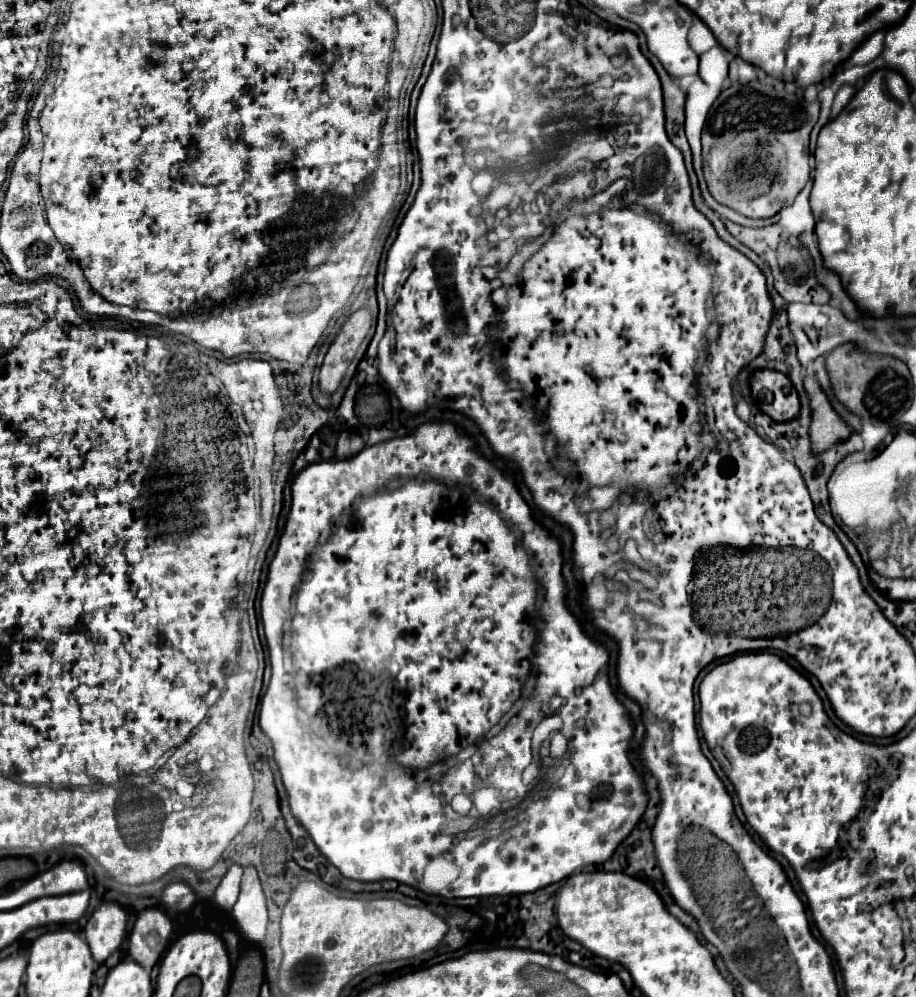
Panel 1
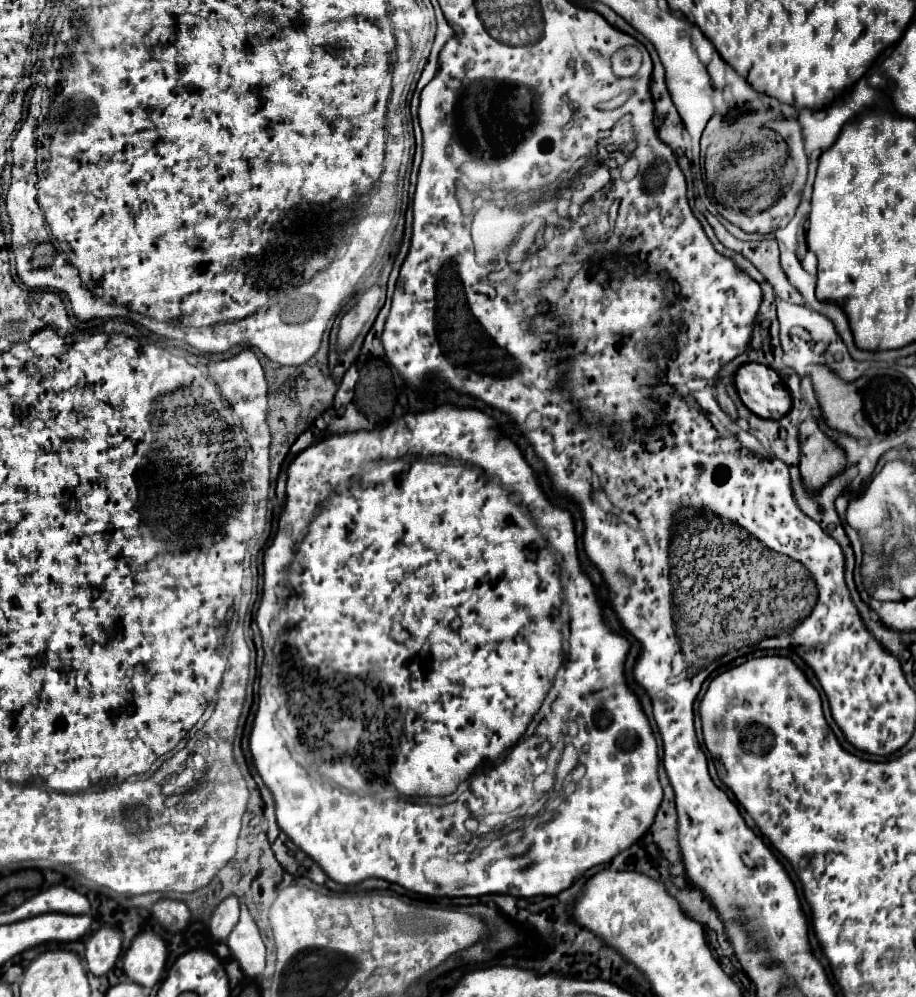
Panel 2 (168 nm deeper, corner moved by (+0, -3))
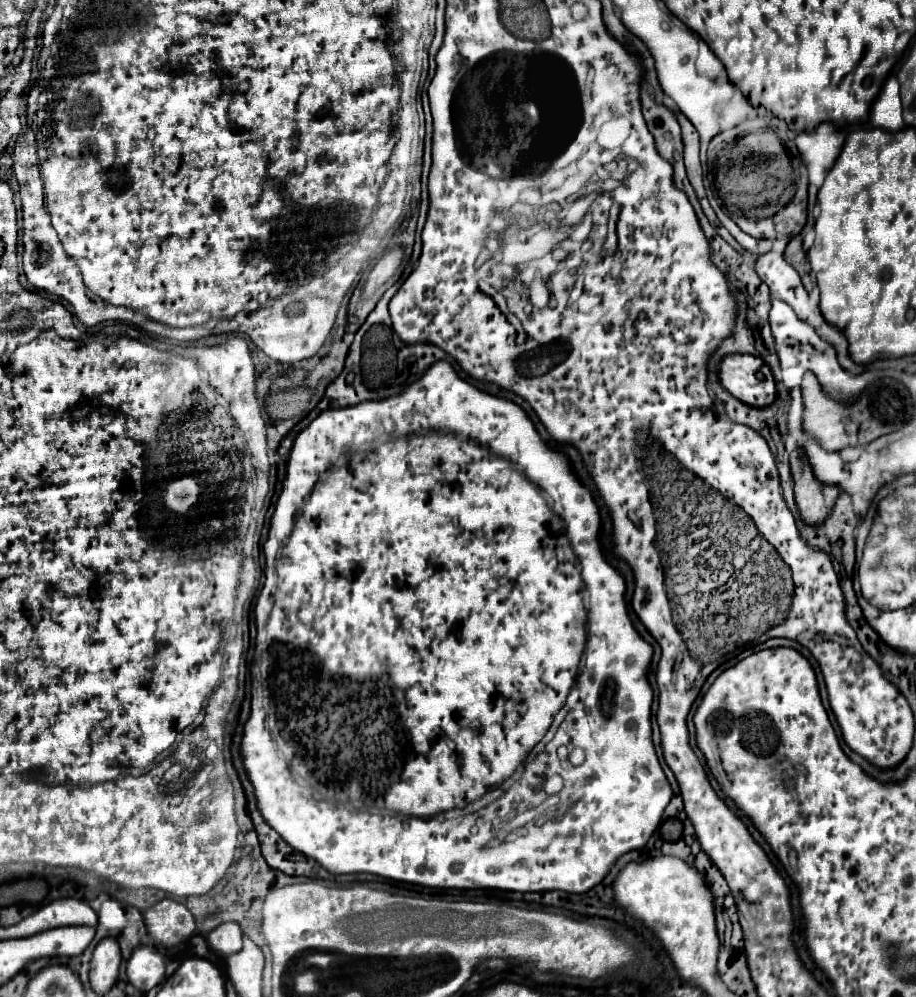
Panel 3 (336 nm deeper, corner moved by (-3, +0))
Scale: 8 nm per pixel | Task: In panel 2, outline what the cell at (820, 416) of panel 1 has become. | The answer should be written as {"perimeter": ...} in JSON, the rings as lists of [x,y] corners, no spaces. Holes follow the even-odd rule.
{"perimeter":[[[808,418],[798,430],[800,442],[800,476],[808,490],[820,490],[824,482],[846,468],[844,452],[818,428],[814,418]]]}

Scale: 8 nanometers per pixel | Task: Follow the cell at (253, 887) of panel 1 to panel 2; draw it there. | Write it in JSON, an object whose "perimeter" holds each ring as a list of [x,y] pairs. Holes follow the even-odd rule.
{"perimeter":[[[242,906],[240,920],[228,938],[228,948],[232,958],[238,962],[240,970],[244,972],[244,976],[250,980],[258,980],[260,974],[264,972],[266,948],[260,938],[258,926],[252,920],[246,906]]]}

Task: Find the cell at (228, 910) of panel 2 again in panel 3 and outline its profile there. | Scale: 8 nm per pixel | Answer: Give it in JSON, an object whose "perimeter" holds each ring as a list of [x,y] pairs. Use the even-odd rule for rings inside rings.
{"perimeter":[[[221,923],[207,935],[207,943],[221,955],[231,955],[241,947],[241,927],[239,923]]]}

